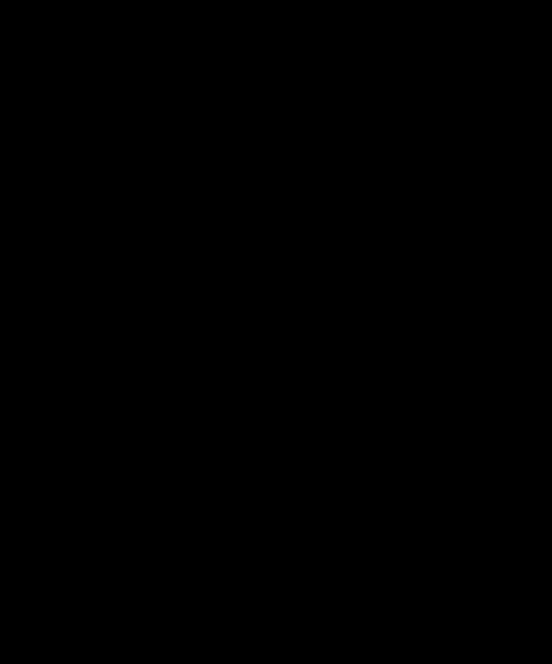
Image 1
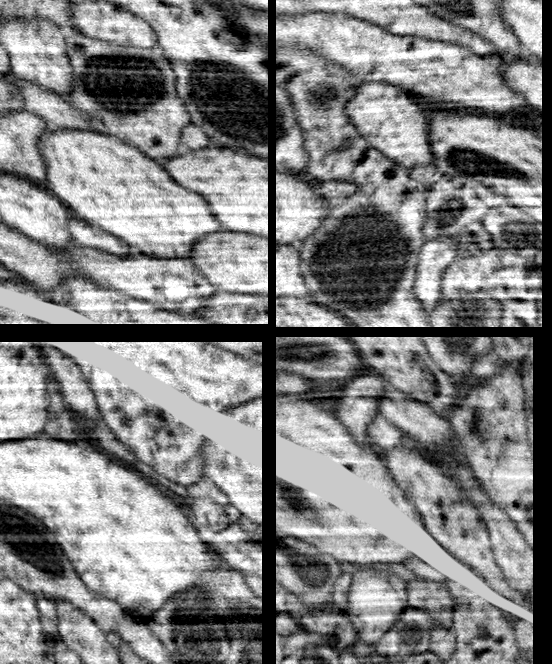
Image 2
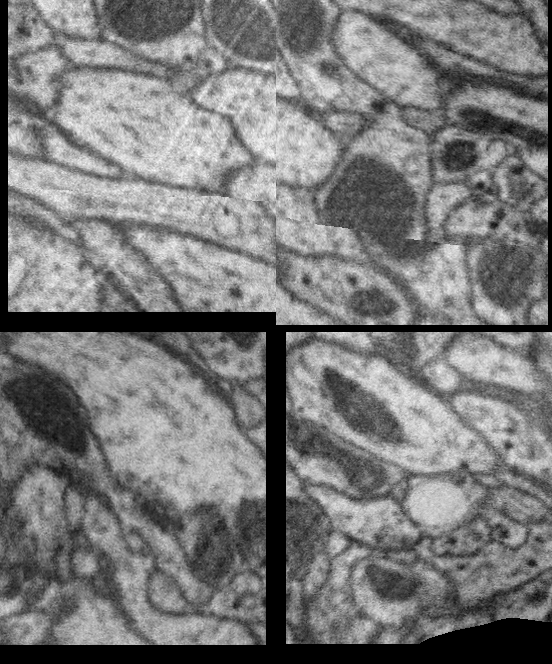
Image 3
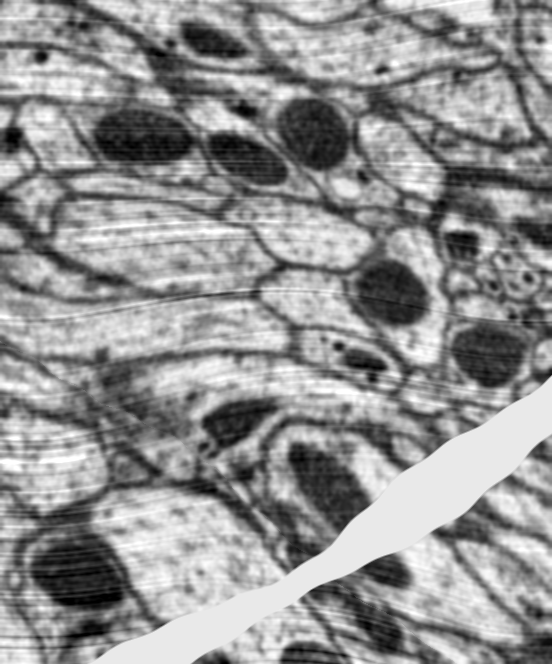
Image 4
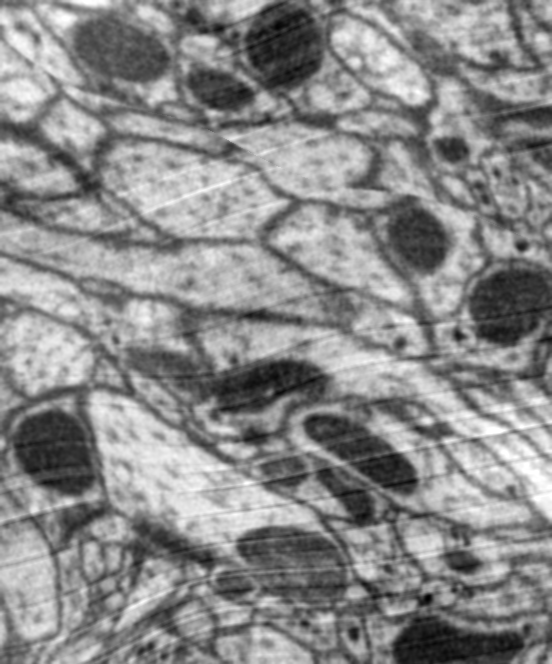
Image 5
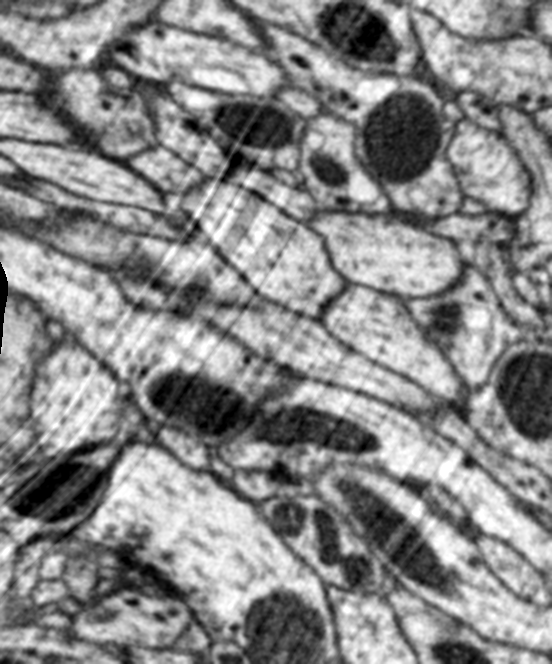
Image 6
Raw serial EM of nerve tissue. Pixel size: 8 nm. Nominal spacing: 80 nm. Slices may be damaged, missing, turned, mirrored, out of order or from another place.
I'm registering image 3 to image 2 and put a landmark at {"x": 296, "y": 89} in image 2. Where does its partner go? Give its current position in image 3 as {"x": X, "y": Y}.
{"x": 276, "y": 14}

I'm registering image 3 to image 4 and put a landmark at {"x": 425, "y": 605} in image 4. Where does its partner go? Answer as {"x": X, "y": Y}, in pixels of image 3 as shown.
{"x": 437, "y": 459}

